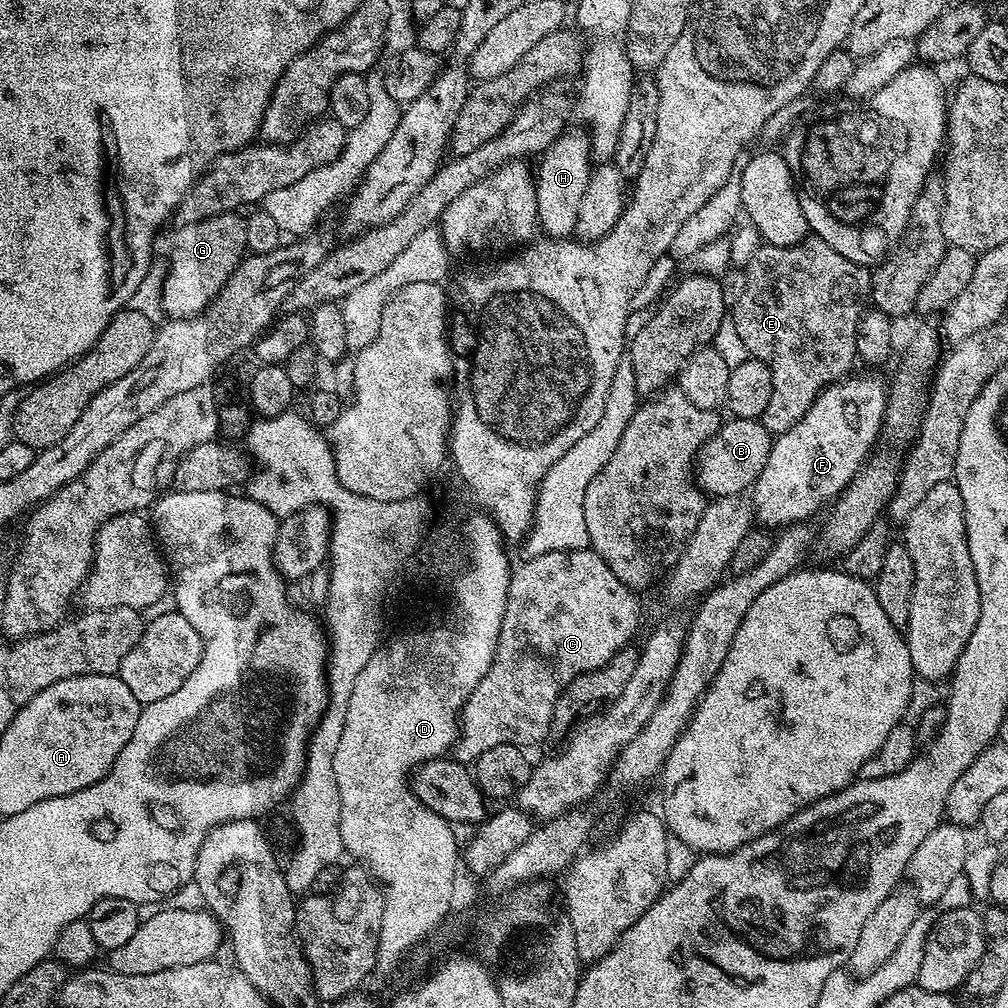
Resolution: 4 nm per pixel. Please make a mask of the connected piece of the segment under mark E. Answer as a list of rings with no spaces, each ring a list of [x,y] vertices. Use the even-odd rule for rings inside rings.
[[[811,234],[802,243],[785,248],[761,243],[743,272],[744,289],[736,305],[733,308],[731,305],[730,319],[746,345],[749,357],[762,362],[770,370],[772,393],[759,421],[768,432],[779,434],[790,430],[825,388],[845,379],[853,371],[852,363],[858,360],[856,331],[872,291],[872,272],[865,265],[842,258],[834,246],[826,246],[822,238]]]

